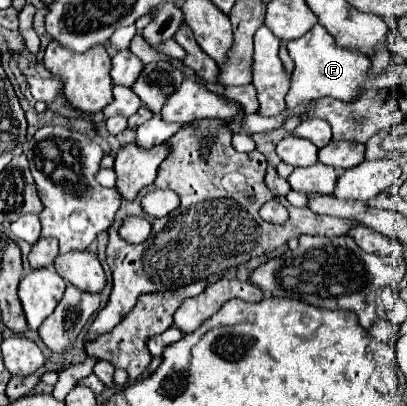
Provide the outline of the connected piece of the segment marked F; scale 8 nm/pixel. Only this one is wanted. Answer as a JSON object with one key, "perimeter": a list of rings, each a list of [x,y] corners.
{"perimeter":[[[315,24],[301,38],[287,42],[287,50],[295,62],[295,70],[291,76],[291,88],[285,96],[285,102],[289,108],[301,102],[307,102],[309,98],[323,98],[323,96],[331,96],[343,102],[353,100],[357,94],[357,88],[365,82],[365,72],[371,66],[369,58],[335,46],[333,38],[321,24]]]}

